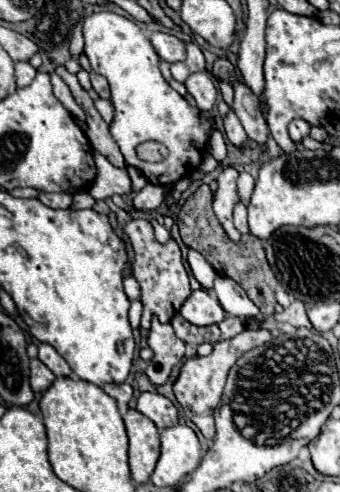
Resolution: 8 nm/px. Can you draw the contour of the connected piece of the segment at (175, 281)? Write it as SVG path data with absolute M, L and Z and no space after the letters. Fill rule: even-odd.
M132 220L126 224L126 234L132 242L134 248L134 266L132 266L132 274L138 280L140 288L142 288L142 296L140 302L144 306L142 310L142 322L140 326L146 330L150 328L150 318L152 314L158 316L160 322L170 322L172 316L180 310L180 306L184 304L184 300L190 296L192 292L189 282L189 276L184 270L182 264L182 256L180 256L180 248L174 240L160 244L154 236L154 228L148 220Z

